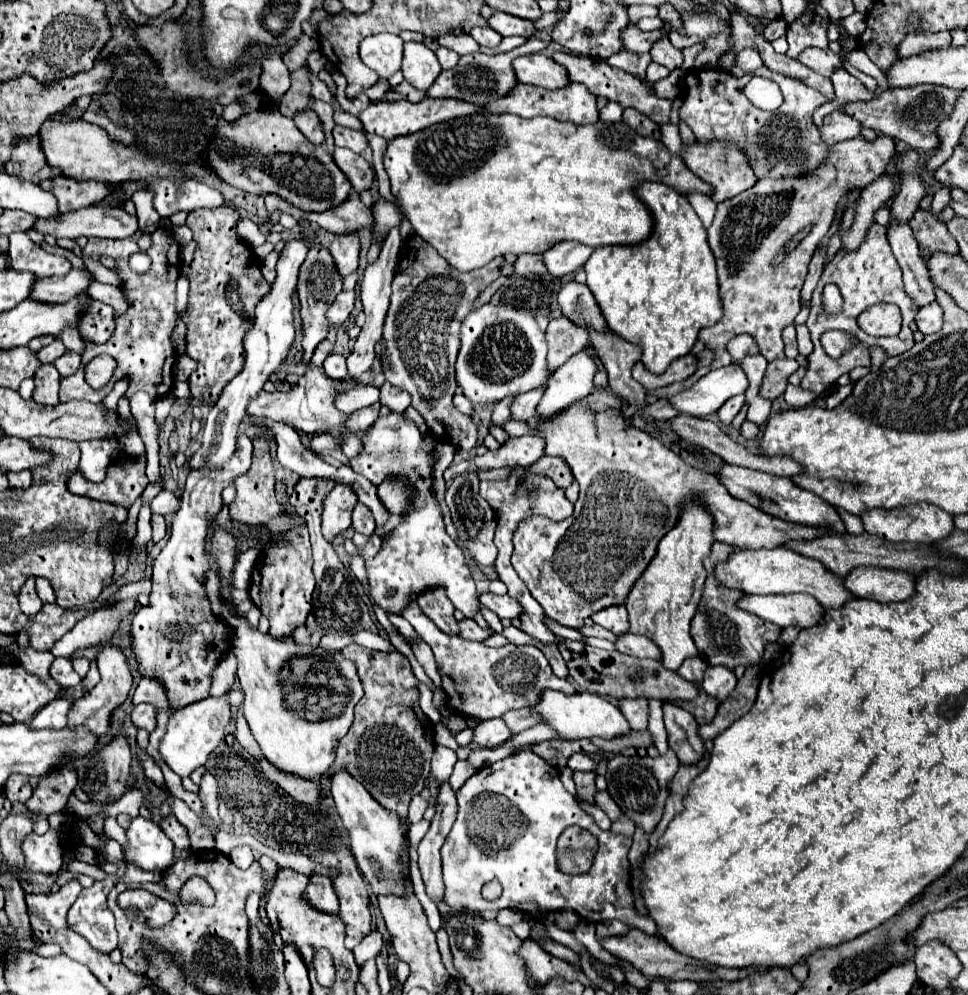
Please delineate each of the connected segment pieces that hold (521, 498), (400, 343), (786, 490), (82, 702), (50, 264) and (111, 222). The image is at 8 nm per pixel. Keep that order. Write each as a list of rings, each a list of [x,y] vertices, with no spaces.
[[[516,466],[512,476],[508,480],[502,482],[480,482],[480,496],[496,510],[496,536],[494,536],[494,544],[498,548],[498,558],[494,564],[494,570],[498,574],[498,580],[502,580],[508,586],[508,596],[520,600],[524,612],[528,612],[528,616],[524,616],[524,620],[520,620],[520,630],[526,632],[528,636],[532,636],[536,642],[548,646],[556,640],[556,636],[552,636],[552,632],[548,632],[548,628],[544,628],[544,622],[540,620],[540,616],[544,616],[544,610],[540,608],[540,604],[530,596],[528,588],[524,588],[524,582],[518,580],[516,570],[510,564],[510,556],[512,556],[512,534],[518,528],[518,524],[530,516],[546,516],[554,522],[560,522],[568,516],[572,516],[572,504],[568,502],[568,498],[564,496],[564,490],[558,488],[552,480],[548,480],[546,476],[528,476],[522,484],[520,484],[520,472],[524,472],[524,468]]]
[[[410,234],[402,242],[378,358],[386,380],[412,394],[412,406],[420,410],[428,428],[438,436],[438,422],[446,426],[446,436],[442,436],[442,440],[452,444],[454,450],[468,452],[476,446],[476,426],[472,418],[460,414],[452,404],[458,386],[454,362],[460,348],[460,326],[478,294],[496,278],[510,276],[512,272],[514,266],[502,256],[494,258],[484,268],[456,272],[456,268],[440,258],[440,254],[418,234]]]
[[[722,464],[714,474],[734,498],[744,500],[744,502],[760,508],[762,512],[766,512],[770,516],[776,516],[776,518],[782,518],[782,520],[788,520],[794,524],[832,528],[832,534],[844,534],[846,532],[846,528],[844,528],[838,512],[834,510],[834,506],[824,502],[820,496],[796,486],[790,478],[778,478],[778,476],[770,476],[770,474],[764,474],[758,470],[732,466],[732,464]]]
[[[106,644],[100,652],[98,652],[98,668],[102,674],[102,680],[96,684],[94,690],[90,690],[86,696],[76,698],[72,704],[72,712],[68,714],[68,726],[74,728],[76,724],[84,724],[88,728],[92,728],[92,732],[96,734],[106,734],[110,728],[110,716],[112,712],[126,700],[130,688],[132,688],[132,674],[128,668],[128,658],[124,654],[124,650],[120,650],[120,646],[116,644]]]
[[[14,232],[10,236],[8,254],[10,254],[14,270],[36,272],[36,276],[40,276],[40,278],[64,276],[64,272],[70,272],[70,268],[72,268],[68,258],[64,258],[60,254],[44,252],[24,232]]]
[[[88,206],[68,214],[68,220],[64,220],[64,224],[48,224],[48,220],[38,220],[34,224],[34,230],[40,234],[50,234],[58,240],[76,240],[80,236],[128,238],[138,230],[138,220],[120,206]]]

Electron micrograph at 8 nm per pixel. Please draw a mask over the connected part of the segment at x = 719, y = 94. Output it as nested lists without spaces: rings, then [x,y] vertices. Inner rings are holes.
[[[762,66],[756,70],[756,76],[774,80],[784,96],[784,102],[778,110],[764,112],[744,96],[744,88],[752,76],[754,74],[744,74],[742,78],[736,78],[724,70],[692,72],[686,78],[680,120],[692,128],[700,142],[716,138],[740,144],[748,160],[752,160],[752,168],[758,178],[790,178],[816,170],[816,166],[820,166],[828,154],[828,146],[820,140],[820,134],[816,134],[816,124],[812,122],[812,112],[826,102],[824,96],[818,96],[816,90],[800,84],[798,80],[768,72],[768,68]]]

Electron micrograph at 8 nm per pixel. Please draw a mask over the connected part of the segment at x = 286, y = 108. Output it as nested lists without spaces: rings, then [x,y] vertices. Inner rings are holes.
[[[304,68],[294,70],[290,74],[290,78],[292,78],[292,86],[280,100],[280,112],[284,112],[284,116],[292,118],[294,112],[304,110],[308,106],[312,85],[308,80],[308,72]]]

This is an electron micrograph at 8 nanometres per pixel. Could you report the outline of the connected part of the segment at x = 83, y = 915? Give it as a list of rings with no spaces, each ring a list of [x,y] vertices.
[[[114,878],[98,880],[90,888],[84,888],[68,910],[68,924],[86,940],[90,940],[92,948],[104,954],[110,954],[118,946],[114,914],[106,904],[108,892],[112,888]]]

